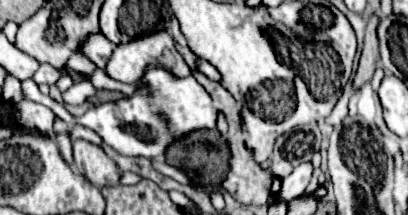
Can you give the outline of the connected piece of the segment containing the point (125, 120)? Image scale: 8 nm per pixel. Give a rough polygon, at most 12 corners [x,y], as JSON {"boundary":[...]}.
{"boundary":[[148,66],[132,96],[78,124],[156,158],[218,110],[194,80]]}

